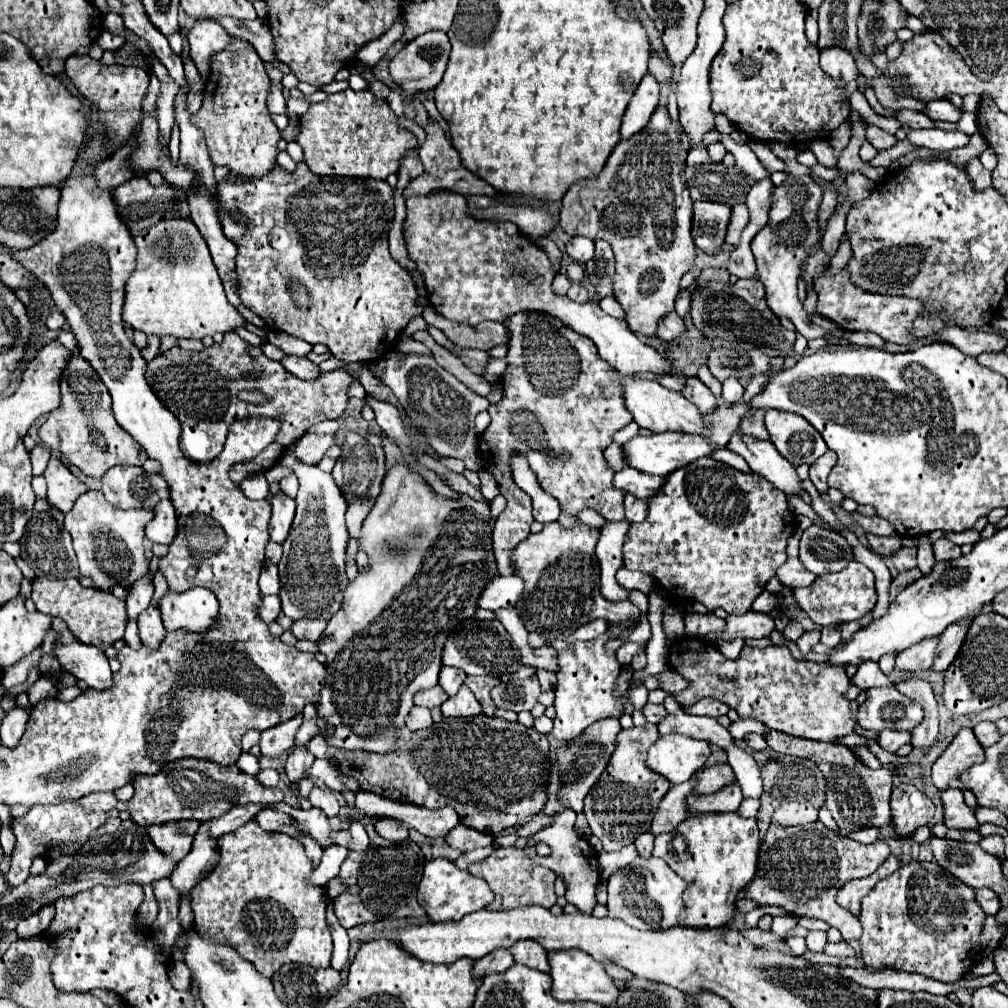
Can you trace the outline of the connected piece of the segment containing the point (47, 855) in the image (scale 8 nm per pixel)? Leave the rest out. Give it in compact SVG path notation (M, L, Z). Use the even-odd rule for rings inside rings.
M66 801L60 805L38 805L28 811L26 817L12 821L12 831L16 835L16 847L10 855L10 869L4 873L4 879L10 885L20 885L30 875L30 865L36 857L42 859L60 859L62 855L72 853L72 845L82 845L88 841L90 833L98 829L108 819L106 813L78 811L76 801Z

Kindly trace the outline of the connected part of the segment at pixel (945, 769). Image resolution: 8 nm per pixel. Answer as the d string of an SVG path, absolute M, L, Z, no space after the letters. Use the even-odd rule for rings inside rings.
M962 729L942 757L932 765L932 783L944 791L954 777L960 777L962 771L972 767L974 763L984 761L984 749L978 743L972 729Z

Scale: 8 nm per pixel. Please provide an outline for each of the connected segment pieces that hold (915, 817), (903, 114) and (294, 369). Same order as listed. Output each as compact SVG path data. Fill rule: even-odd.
M898 785L892 791L890 799L892 809L892 837L898 839L910 839L910 835L922 827L928 825L934 817L934 803L914 785Z
M902 109L896 111L894 117L896 117L901 124L907 125L912 129L930 129L930 127L934 127L934 121L930 121L924 113L918 113L918 111Z
M284 357L282 359L282 365L286 367L286 371L290 371L292 375L300 377L300 379L318 379L320 377L320 367L316 363L312 363L310 359L306 357Z

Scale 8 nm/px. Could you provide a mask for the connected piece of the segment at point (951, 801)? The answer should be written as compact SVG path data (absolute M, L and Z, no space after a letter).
M948 789L942 793L944 803L944 825L948 829L978 829L980 823L974 811L964 803L960 789Z

